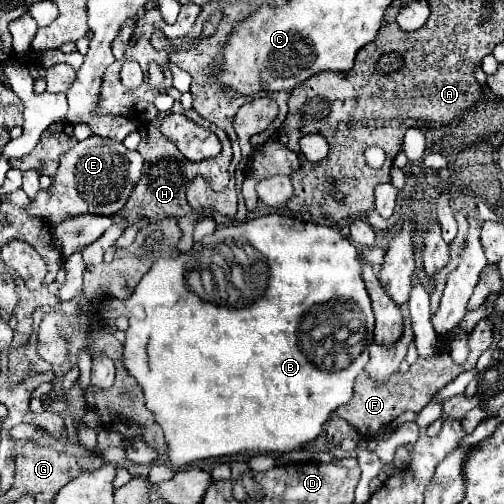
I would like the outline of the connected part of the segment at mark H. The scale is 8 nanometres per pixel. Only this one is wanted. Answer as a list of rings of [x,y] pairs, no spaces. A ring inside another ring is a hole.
[[[149,121],[149,123],[139,127],[141,143],[139,143],[137,151],[145,159],[143,173],[141,173],[141,179],[137,181],[137,185],[135,185],[135,189],[133,189],[133,193],[131,193],[127,205],[125,205],[125,209],[123,209],[123,213],[113,215],[113,221],[123,221],[127,227],[131,227],[139,219],[145,219],[149,223],[157,223],[163,217],[177,217],[179,225],[183,229],[183,245],[191,245],[189,241],[193,241],[191,233],[193,233],[195,217],[191,217],[191,211],[189,211],[189,205],[187,205],[187,199],[185,199],[185,191],[187,191],[187,187],[191,185],[191,181],[195,177],[203,177],[203,179],[209,181],[209,185],[215,191],[223,191],[227,187],[227,183],[229,183],[227,165],[231,163],[231,159],[211,157],[211,159],[205,159],[203,163],[189,163],[171,141],[161,137],[159,123],[161,121]]]

